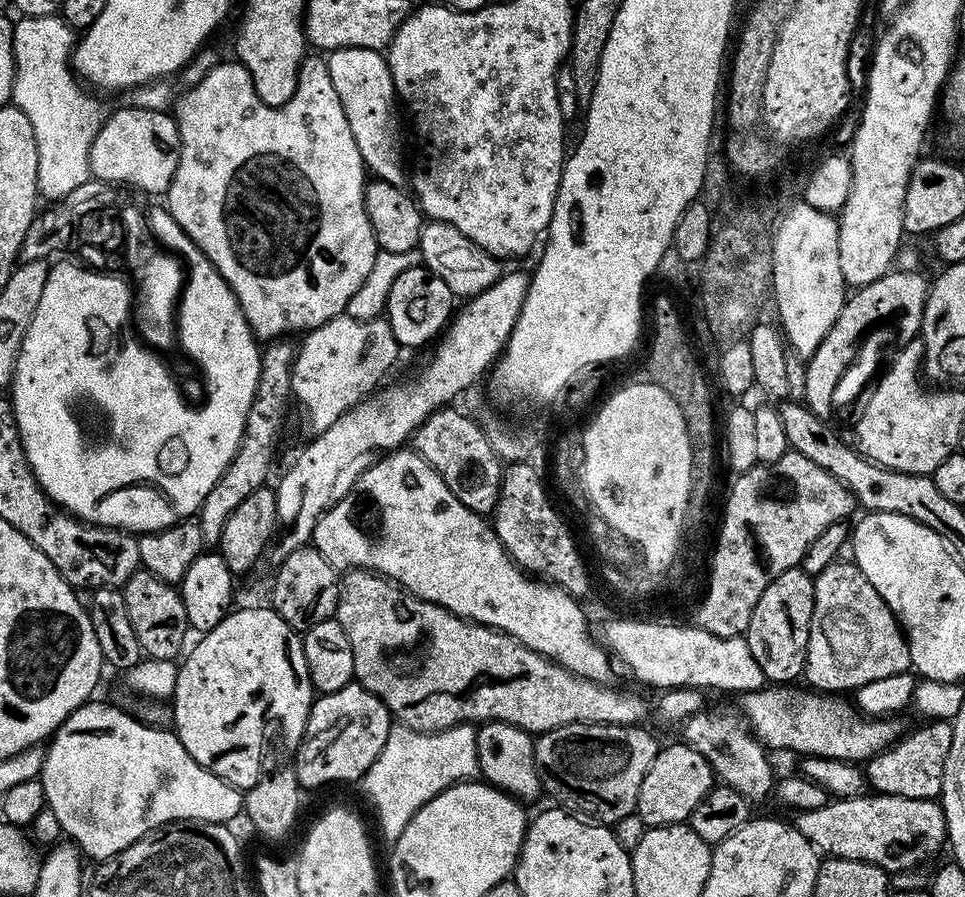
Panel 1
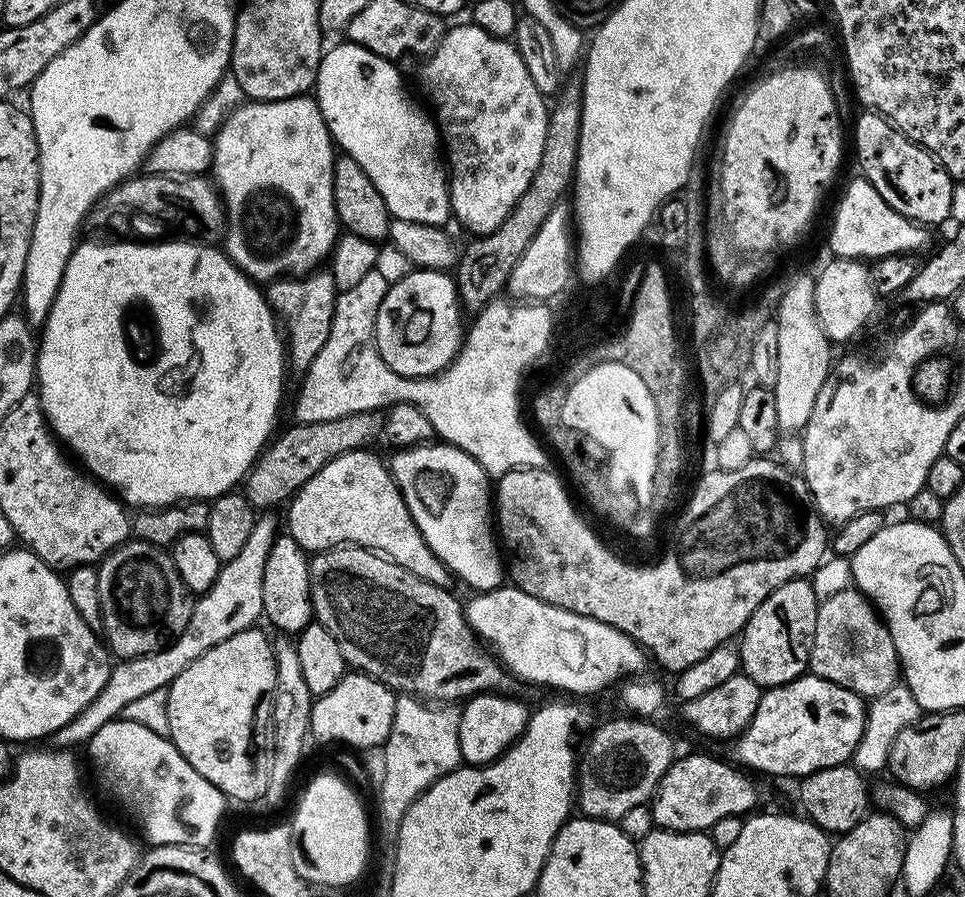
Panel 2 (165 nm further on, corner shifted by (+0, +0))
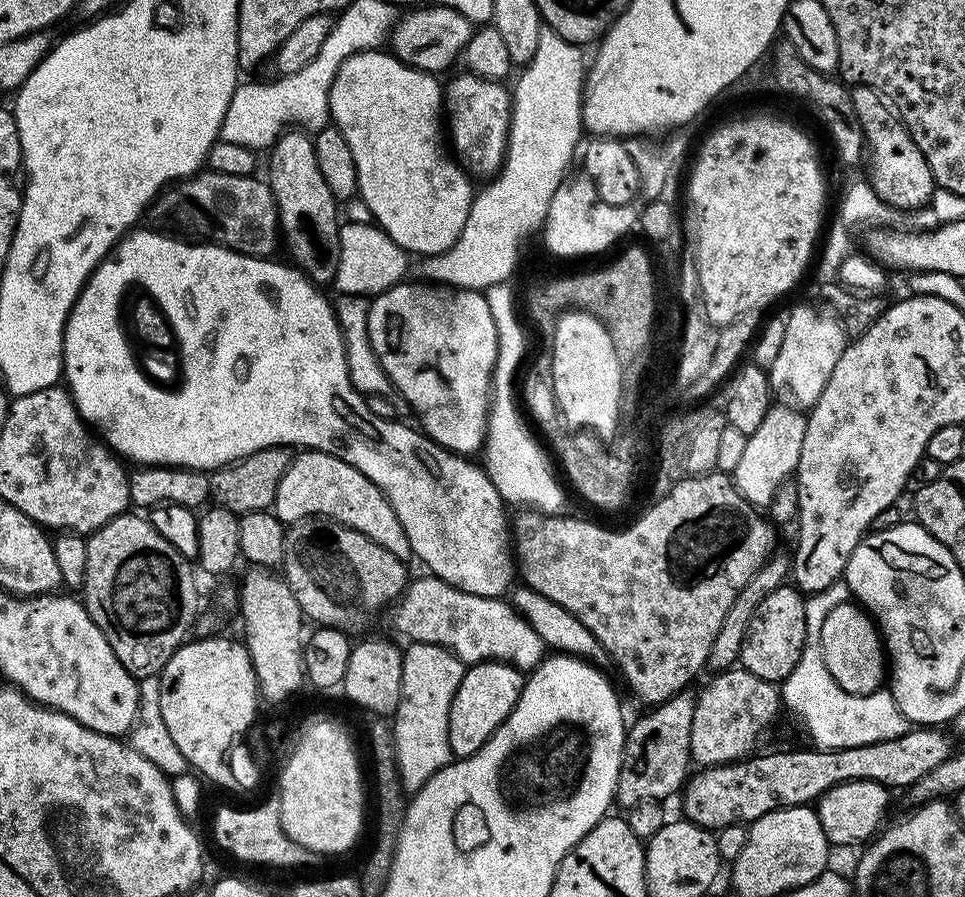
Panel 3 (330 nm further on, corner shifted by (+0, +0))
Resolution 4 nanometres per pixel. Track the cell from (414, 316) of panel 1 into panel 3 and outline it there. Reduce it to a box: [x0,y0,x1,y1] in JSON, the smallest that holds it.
[368,282,498,454]

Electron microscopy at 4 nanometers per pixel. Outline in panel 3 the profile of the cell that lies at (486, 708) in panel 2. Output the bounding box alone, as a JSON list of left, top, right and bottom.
[450,660,525,758]

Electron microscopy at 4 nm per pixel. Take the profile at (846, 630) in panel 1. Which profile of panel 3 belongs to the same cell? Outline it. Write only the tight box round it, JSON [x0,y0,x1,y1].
[818,602,886,696]

